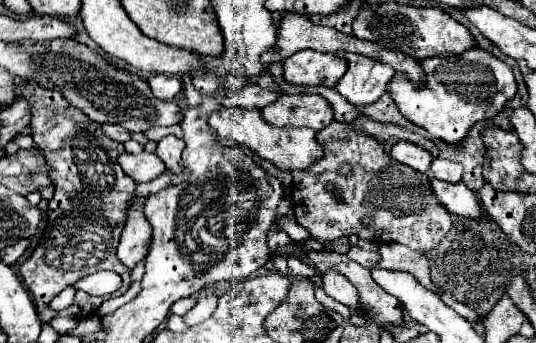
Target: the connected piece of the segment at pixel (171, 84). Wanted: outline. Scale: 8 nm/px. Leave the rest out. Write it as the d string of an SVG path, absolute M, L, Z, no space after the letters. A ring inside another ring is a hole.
M156 73L150 77L150 89L152 93L158 97L158 99L174 99L180 89L182 89L182 83L178 77L174 75L162 75L162 73Z

